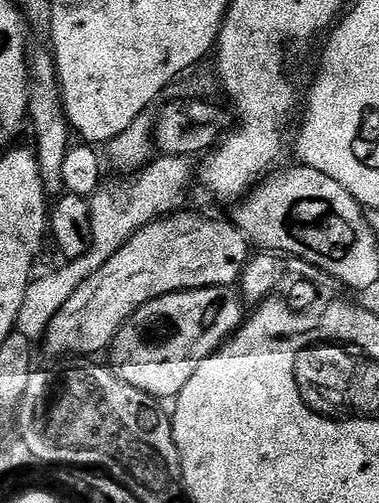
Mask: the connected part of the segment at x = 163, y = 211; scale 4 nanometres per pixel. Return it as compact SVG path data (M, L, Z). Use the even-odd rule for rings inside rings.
M157 155L155 159L144 165L135 173L133 180L120 184L117 188L101 187L99 192L90 198L90 230L92 245L85 256L67 261L62 267L42 277L33 279L27 288L25 301L19 310L16 329L32 342L43 339L53 321L78 290L86 278L93 276L140 228L145 228L153 220L161 219L169 214L175 214L185 207L188 200L188 187L194 184L193 161L186 156Z

